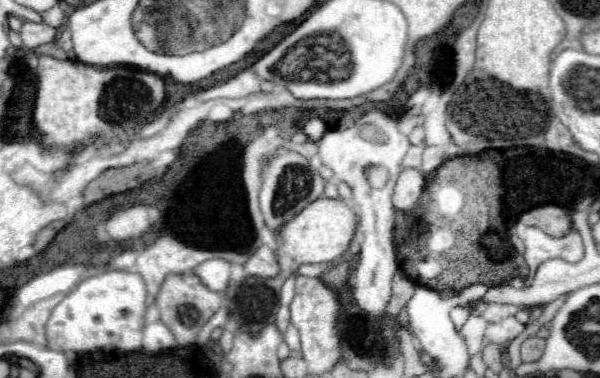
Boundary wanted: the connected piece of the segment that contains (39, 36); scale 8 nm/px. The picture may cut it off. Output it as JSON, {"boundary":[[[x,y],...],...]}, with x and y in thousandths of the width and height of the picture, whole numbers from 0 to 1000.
{"boundary":[[[40,58],[37,79],[33,79],[33,101],[40,111],[40,127],[47,127],[47,132],[57,132],[57,127],[63,127],[70,116],[90,111],[93,90],[97,90],[97,79],[80,69],[80,63],[73,63],[73,58],[67,58],[67,63]]]}

